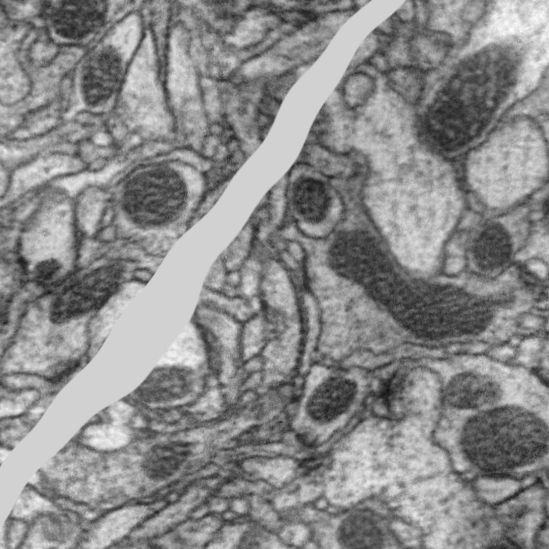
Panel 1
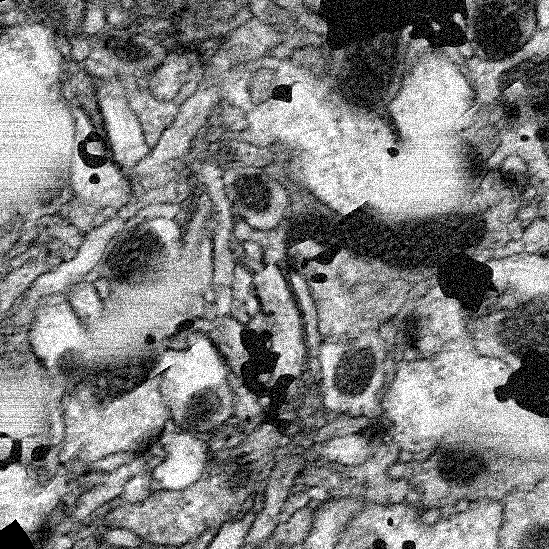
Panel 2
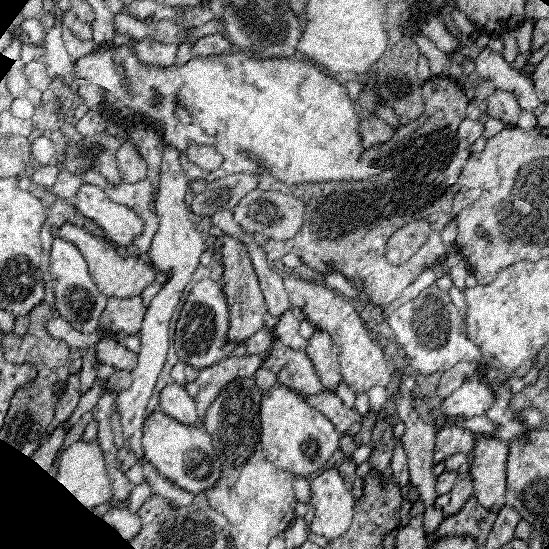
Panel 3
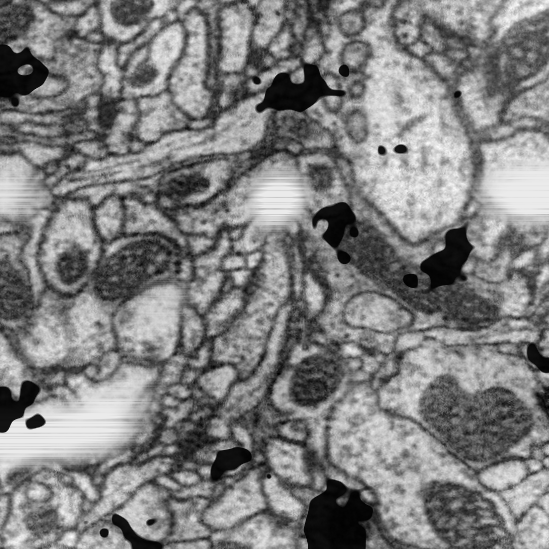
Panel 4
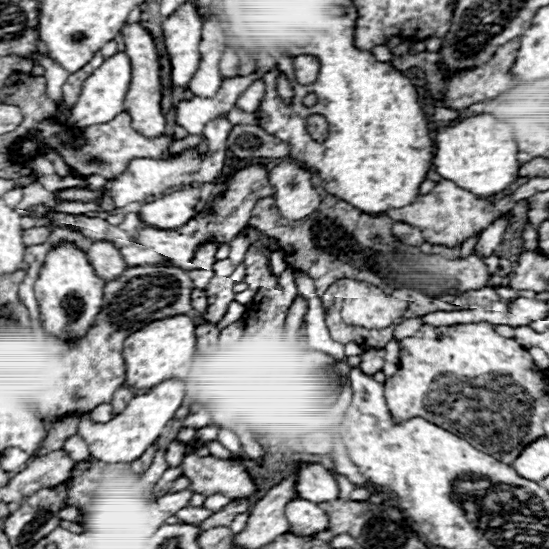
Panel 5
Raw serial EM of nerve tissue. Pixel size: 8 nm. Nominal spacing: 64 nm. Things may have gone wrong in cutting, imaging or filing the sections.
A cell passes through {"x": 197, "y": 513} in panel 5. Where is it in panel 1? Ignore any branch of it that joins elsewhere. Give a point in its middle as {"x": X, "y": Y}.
{"x": 216, "y": 505}

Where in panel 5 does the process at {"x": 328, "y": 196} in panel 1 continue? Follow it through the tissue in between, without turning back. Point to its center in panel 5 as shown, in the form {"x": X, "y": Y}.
{"x": 295, "y": 195}

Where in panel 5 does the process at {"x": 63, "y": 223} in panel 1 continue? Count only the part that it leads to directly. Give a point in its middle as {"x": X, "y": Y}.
{"x": 69, "y": 292}

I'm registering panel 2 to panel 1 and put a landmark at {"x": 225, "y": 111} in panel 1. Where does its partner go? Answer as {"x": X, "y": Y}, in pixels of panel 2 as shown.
{"x": 176, "y": 155}

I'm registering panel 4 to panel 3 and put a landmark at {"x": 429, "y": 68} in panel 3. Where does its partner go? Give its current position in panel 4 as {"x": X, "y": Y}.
{"x": 536, "y": 261}

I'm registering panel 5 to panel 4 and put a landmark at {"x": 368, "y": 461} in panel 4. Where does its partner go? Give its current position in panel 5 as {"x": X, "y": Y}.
{"x": 393, "y": 464}

